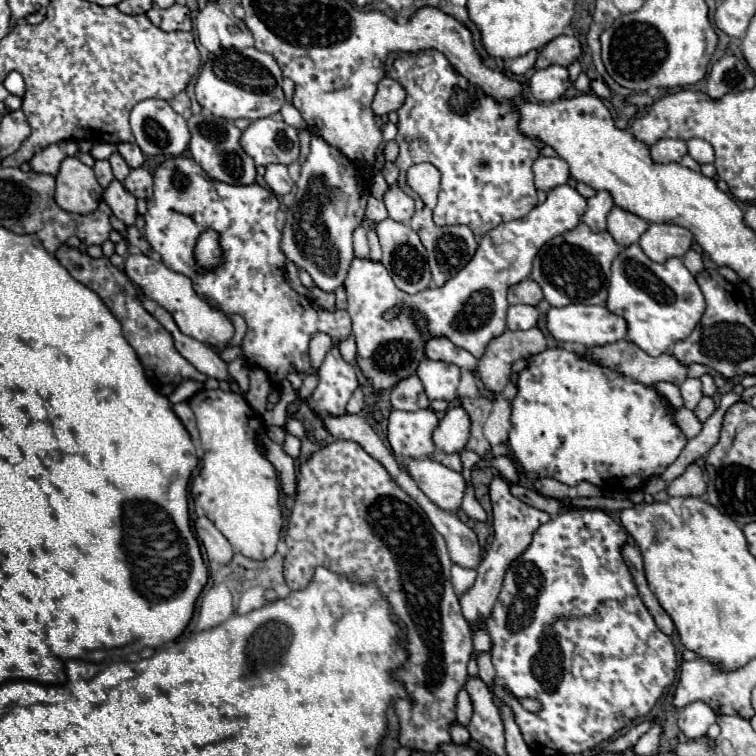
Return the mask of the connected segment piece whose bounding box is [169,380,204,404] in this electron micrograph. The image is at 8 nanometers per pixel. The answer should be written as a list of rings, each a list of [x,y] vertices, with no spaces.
[[[194,380],[183,381],[169,396],[169,400],[173,404],[189,401],[197,392],[201,391],[203,388],[204,384],[200,382]]]

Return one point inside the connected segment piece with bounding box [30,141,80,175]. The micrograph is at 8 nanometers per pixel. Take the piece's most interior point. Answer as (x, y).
(48, 160)

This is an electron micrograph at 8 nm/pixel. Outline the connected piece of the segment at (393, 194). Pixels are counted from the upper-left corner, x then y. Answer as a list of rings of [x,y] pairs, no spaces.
[[[392,185],[384,195],[386,209],[390,217],[398,223],[408,223],[414,215],[414,199],[408,197],[398,185]]]

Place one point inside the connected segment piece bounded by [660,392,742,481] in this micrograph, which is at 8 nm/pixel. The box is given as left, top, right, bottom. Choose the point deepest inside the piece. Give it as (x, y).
(700, 445)

